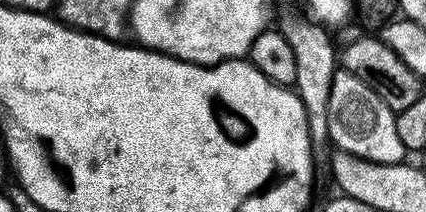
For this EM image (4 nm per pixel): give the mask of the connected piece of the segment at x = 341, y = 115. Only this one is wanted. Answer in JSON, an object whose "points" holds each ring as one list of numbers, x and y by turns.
{"points":[[345,70,334,73,328,94,327,124,329,139,335,149,372,163,403,163,407,150,400,142,400,134,396,134,395,115,369,86,356,78,356,74,348,74]]}

